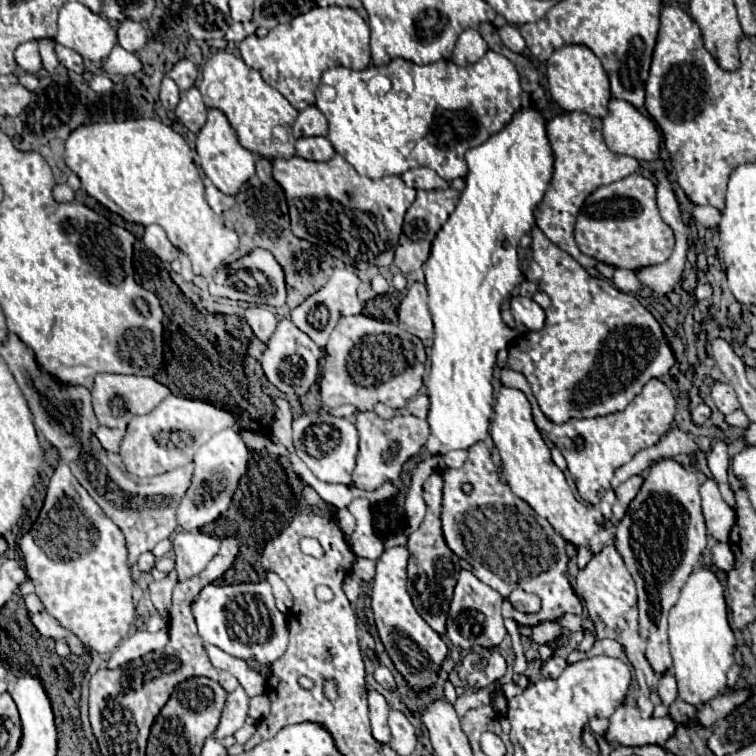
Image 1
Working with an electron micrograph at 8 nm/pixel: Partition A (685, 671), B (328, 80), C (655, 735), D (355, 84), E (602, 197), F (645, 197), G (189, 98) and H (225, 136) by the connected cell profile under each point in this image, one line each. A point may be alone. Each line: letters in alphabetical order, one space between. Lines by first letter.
A
B D
C
E F
G
H

